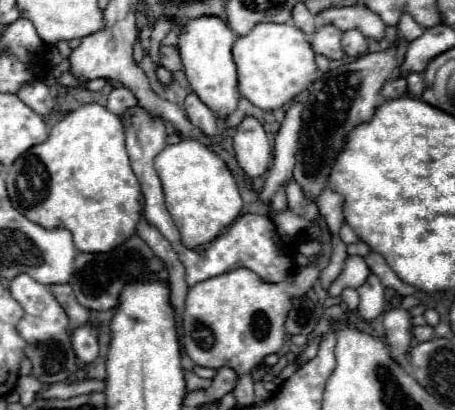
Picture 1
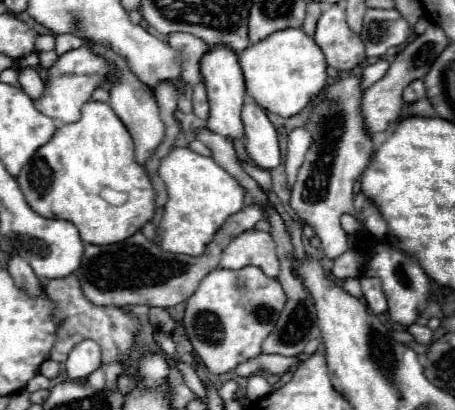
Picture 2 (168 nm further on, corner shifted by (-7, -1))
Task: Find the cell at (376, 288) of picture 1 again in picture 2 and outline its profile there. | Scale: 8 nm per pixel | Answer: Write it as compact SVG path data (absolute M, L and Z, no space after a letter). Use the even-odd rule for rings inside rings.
M362 276L360 282L362 282L362 294L364 294L364 300L366 300L368 308L370 308L374 314L386 312L386 296L384 296L384 292L382 292L380 280Z

